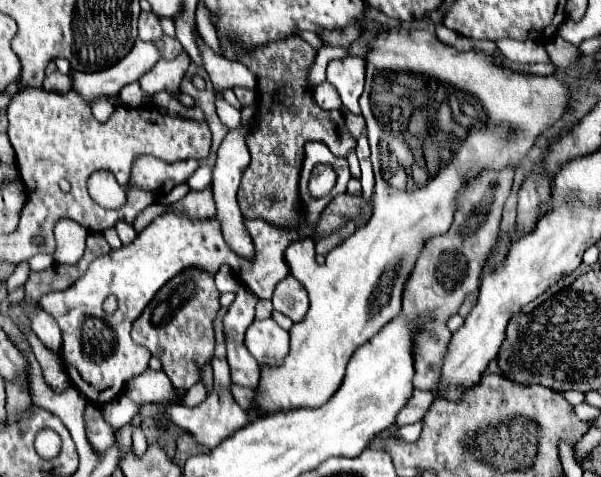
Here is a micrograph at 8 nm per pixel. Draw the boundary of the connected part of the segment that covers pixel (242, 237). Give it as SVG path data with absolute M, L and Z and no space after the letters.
M257 102L241 108L241 124L235 130L229 130L229 134L223 138L223 142L219 146L217 162L213 166L213 198L215 198L215 206L217 206L215 218L221 224L221 232L223 232L227 246L239 258L249 258L249 260L255 252L255 244L253 244L253 238L251 238L251 234L247 234L247 228L243 224L243 216L241 216L239 204L237 204L237 190L239 190L239 184L241 184L243 170L249 166L249 150L247 150L245 138L247 138L247 130L251 128L251 122L255 122L255 110L259 110Z

